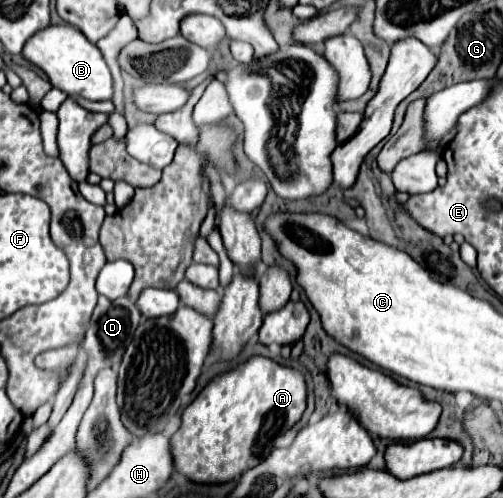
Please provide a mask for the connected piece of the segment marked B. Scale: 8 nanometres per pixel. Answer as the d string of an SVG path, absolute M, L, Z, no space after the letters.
M49 25L35 33L23 49L23 57L45 71L49 83L71 97L85 97L89 101L105 101L113 97L113 77L111 71L97 49L95 43L87 41L87 37L73 29L71 25Z

